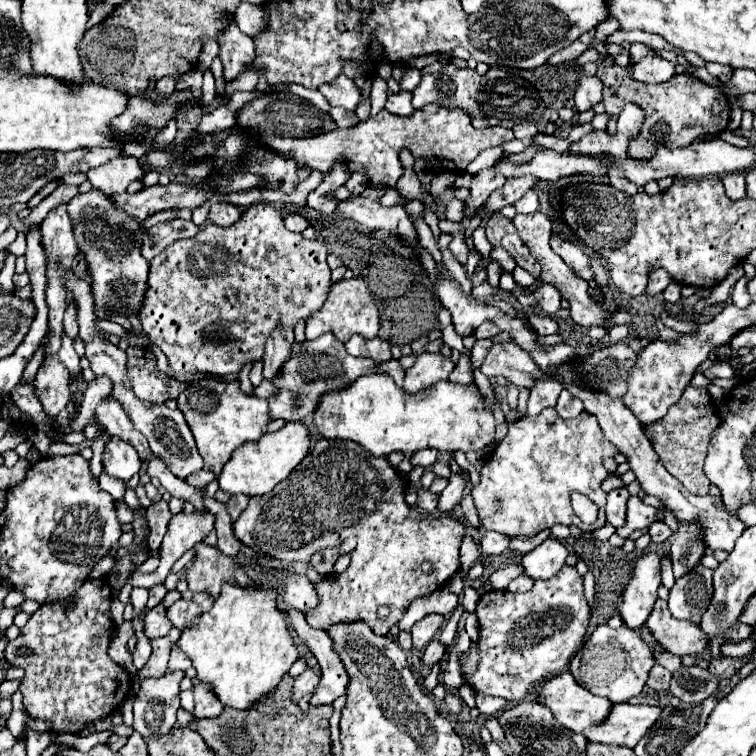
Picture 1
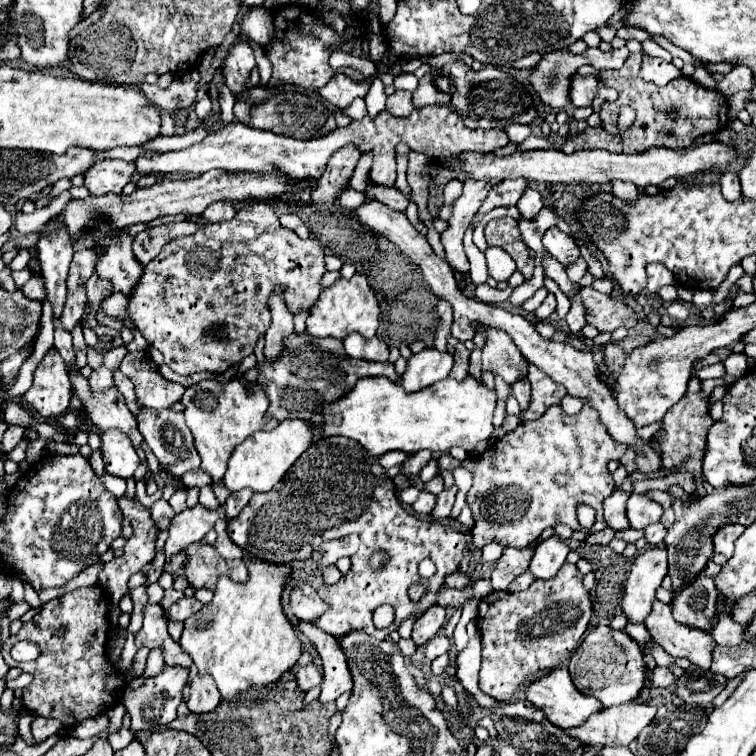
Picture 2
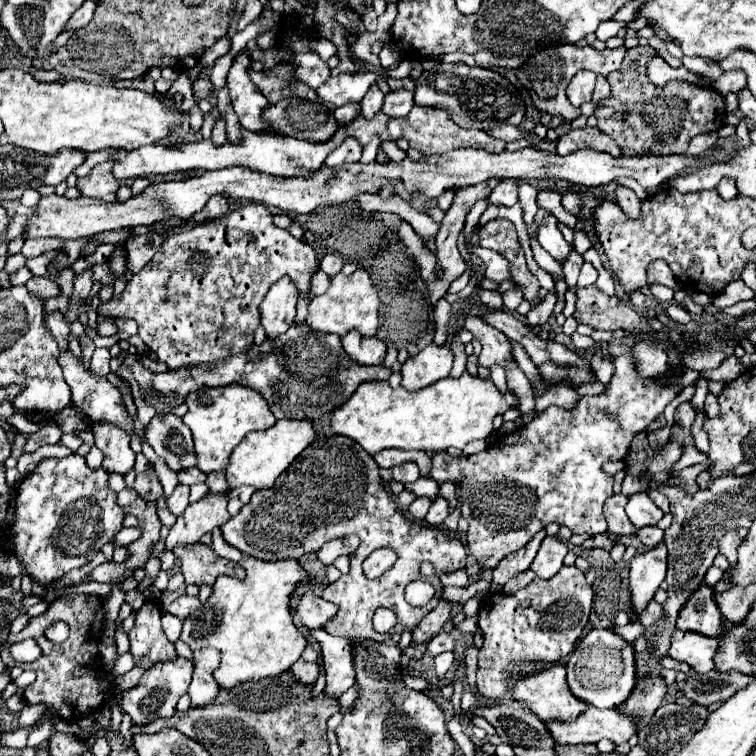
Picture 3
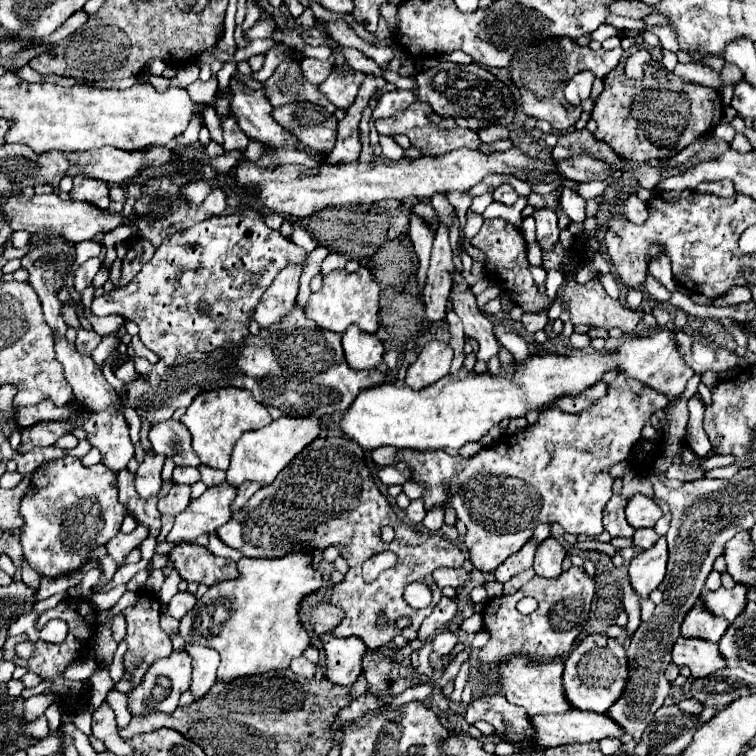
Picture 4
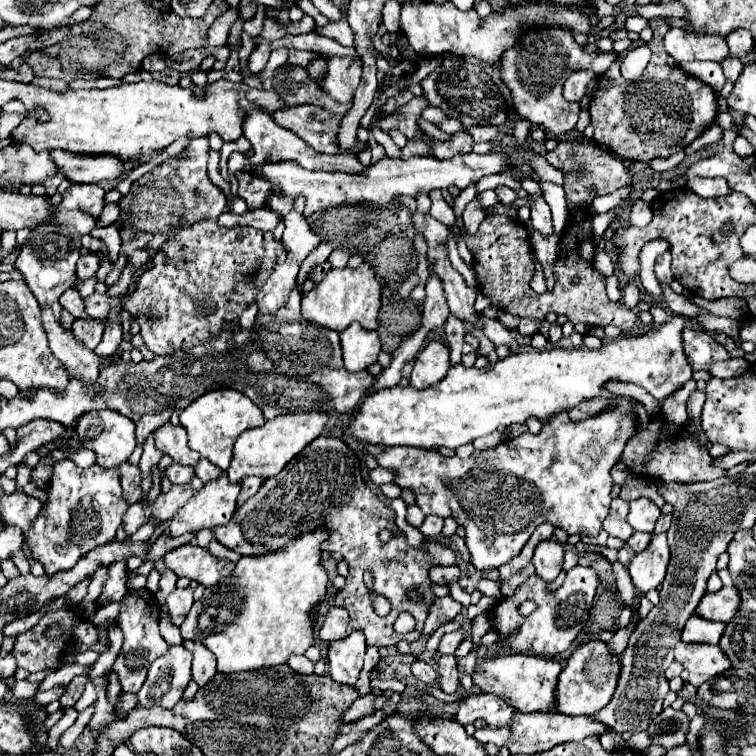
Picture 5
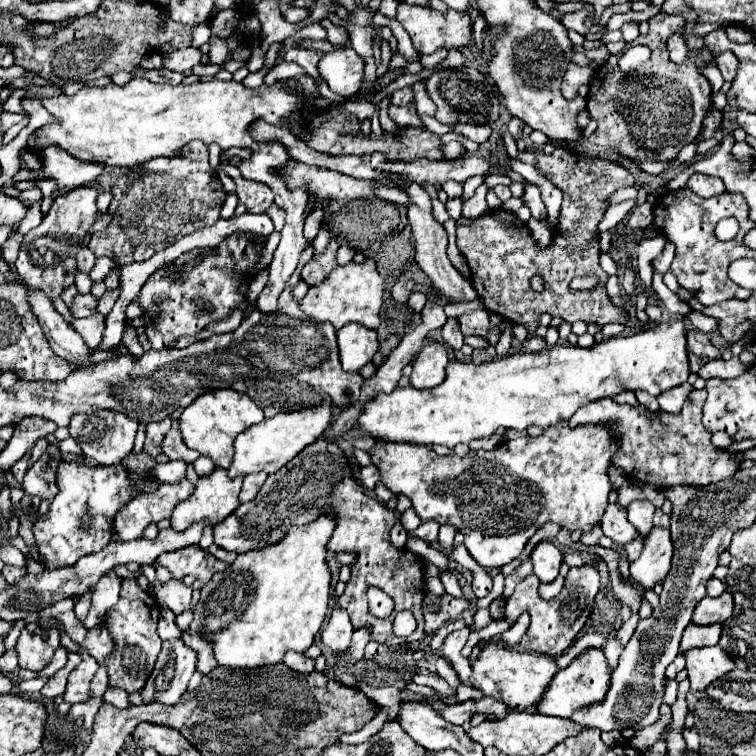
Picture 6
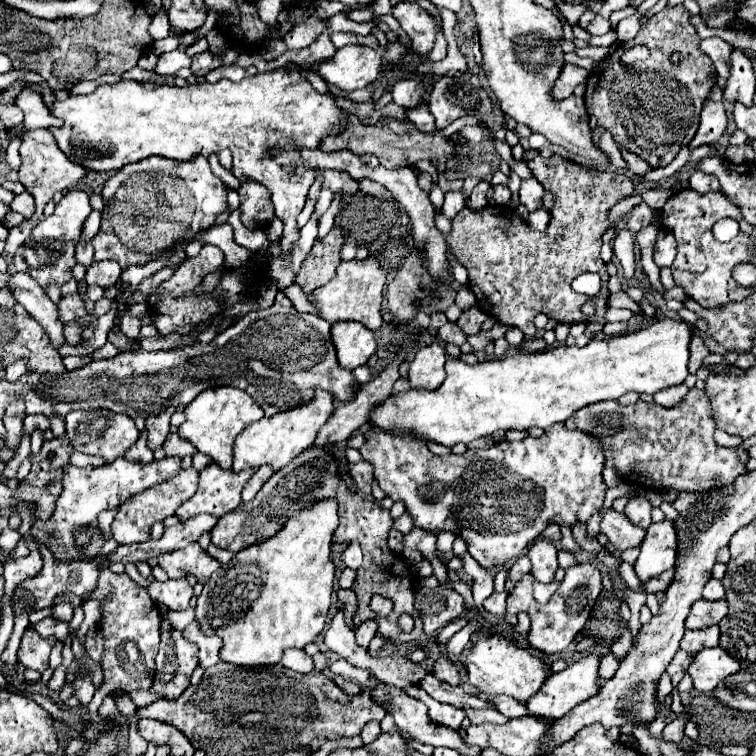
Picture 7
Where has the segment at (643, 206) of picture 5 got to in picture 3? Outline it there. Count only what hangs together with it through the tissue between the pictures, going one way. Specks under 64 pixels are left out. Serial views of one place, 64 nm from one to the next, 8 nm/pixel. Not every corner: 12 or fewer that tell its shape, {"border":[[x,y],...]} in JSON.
{"border":[[616,186],[622,210],[640,216],[640,200],[628,186]]}

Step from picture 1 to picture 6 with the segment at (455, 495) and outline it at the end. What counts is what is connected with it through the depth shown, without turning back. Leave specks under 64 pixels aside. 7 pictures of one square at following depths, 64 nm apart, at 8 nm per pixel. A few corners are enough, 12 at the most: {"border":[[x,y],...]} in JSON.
{"border":[[426,520],[410,536],[420,536],[428,544],[438,538],[440,524]]}

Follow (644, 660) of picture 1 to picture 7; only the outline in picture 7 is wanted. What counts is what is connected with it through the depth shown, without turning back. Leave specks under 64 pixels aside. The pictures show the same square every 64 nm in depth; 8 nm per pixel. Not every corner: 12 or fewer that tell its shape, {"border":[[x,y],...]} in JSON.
{"border":[[600,656],[552,674],[528,712],[554,720],[600,692]]}

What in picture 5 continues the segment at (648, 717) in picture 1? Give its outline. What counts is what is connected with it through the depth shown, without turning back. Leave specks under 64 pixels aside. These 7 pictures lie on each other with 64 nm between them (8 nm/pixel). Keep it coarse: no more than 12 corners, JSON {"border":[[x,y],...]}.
{"border":[[520,714],[476,730],[482,744],[534,754],[610,732],[590,716]]}

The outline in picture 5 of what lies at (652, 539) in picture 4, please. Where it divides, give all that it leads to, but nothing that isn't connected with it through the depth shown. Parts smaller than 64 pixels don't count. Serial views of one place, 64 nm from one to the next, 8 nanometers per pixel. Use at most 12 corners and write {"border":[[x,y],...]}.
{"border":[[634,532],[628,540],[634,552],[648,548],[652,532]]}

